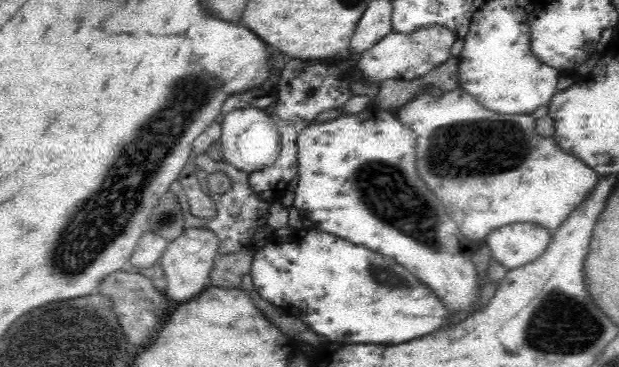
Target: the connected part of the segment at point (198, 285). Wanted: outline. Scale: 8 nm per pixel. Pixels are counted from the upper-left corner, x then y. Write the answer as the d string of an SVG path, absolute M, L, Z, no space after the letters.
M184 229L184 233L166 247L158 265L164 295L170 301L176 301L176 305L200 297L206 291L206 283L210 283L210 271L214 267L214 261L218 259L218 247L218 235L212 229Z

